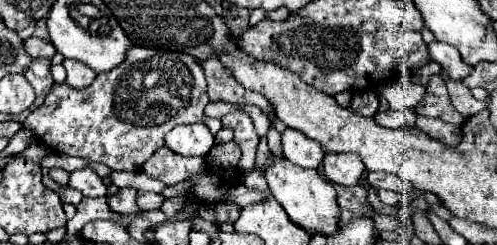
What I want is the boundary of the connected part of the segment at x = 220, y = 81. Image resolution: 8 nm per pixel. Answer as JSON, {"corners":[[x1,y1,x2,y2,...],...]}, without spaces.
{"corners":[[211,55,203,61,199,61,203,71,205,71,205,77,207,77,207,83,209,83,209,99,211,101,229,101,229,103,251,103,251,105,257,105,267,117,273,117,273,107,271,103,259,95,259,93,253,93,249,89,243,89,241,83,237,83,237,79,233,77,233,73,223,67,223,63,219,61,217,55]]}

